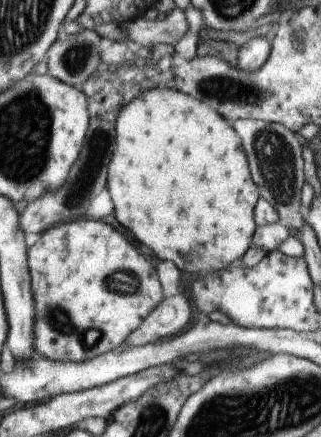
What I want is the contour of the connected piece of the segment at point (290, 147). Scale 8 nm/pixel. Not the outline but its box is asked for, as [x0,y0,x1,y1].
[229,119,304,237]

